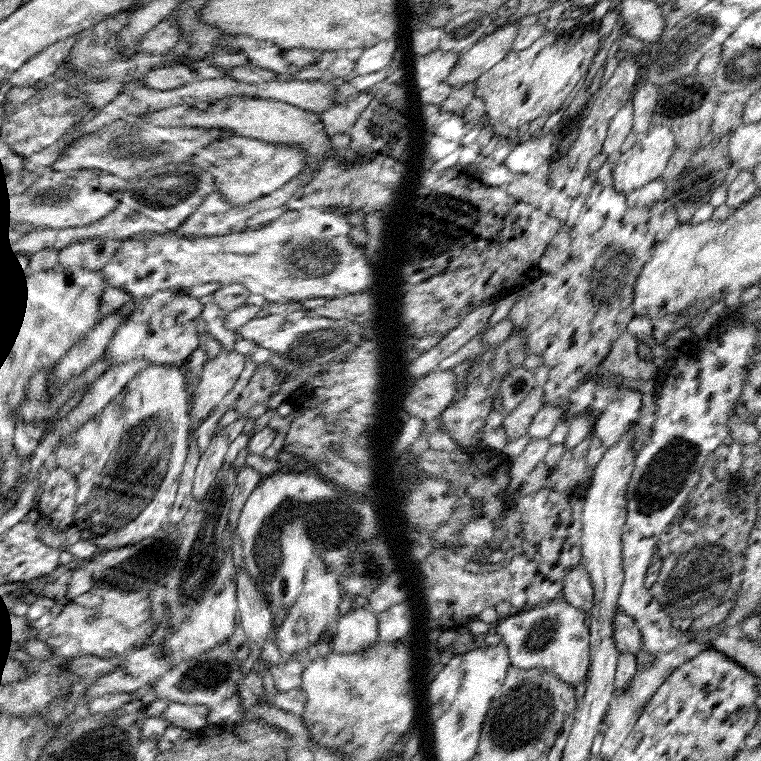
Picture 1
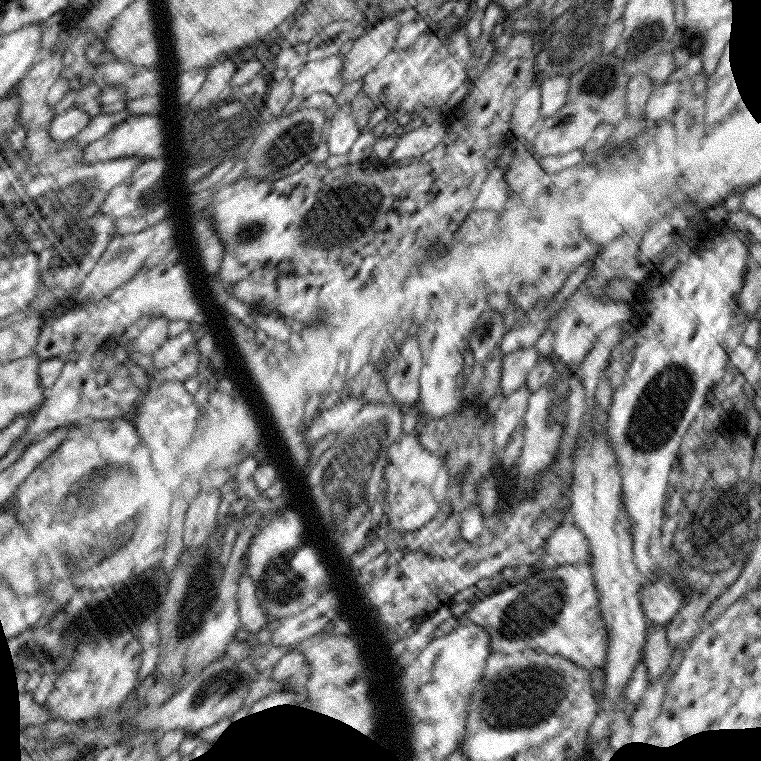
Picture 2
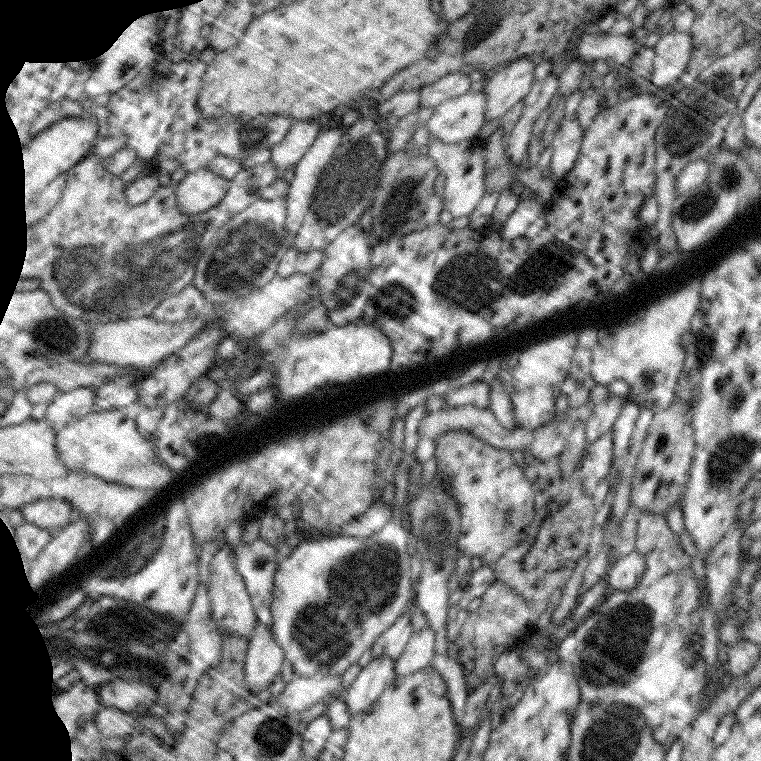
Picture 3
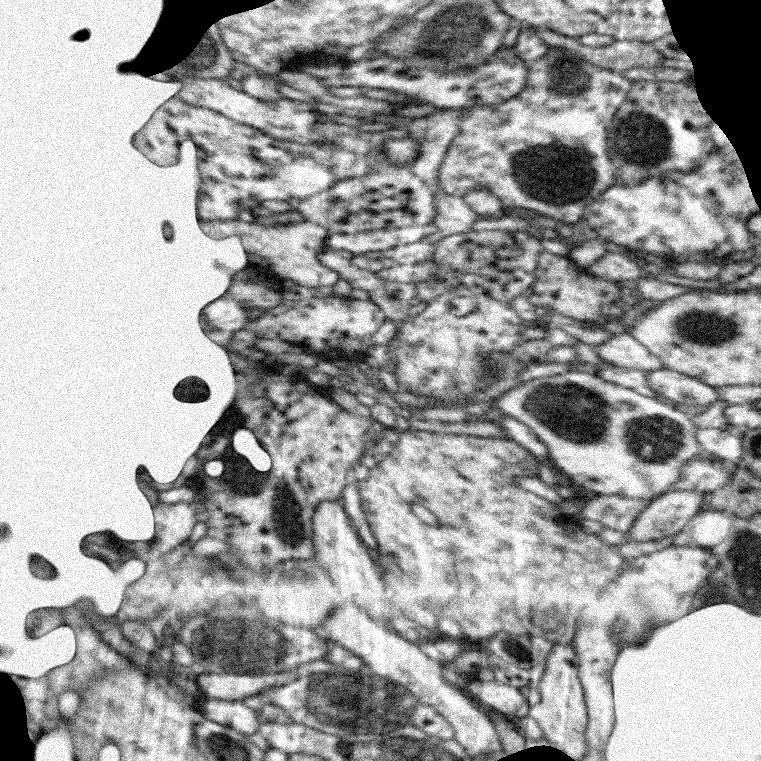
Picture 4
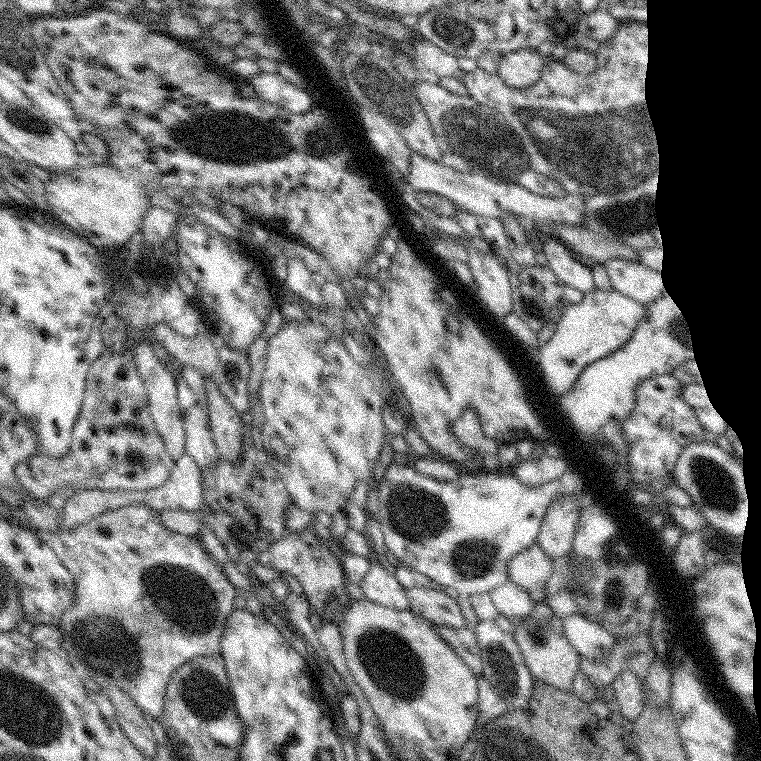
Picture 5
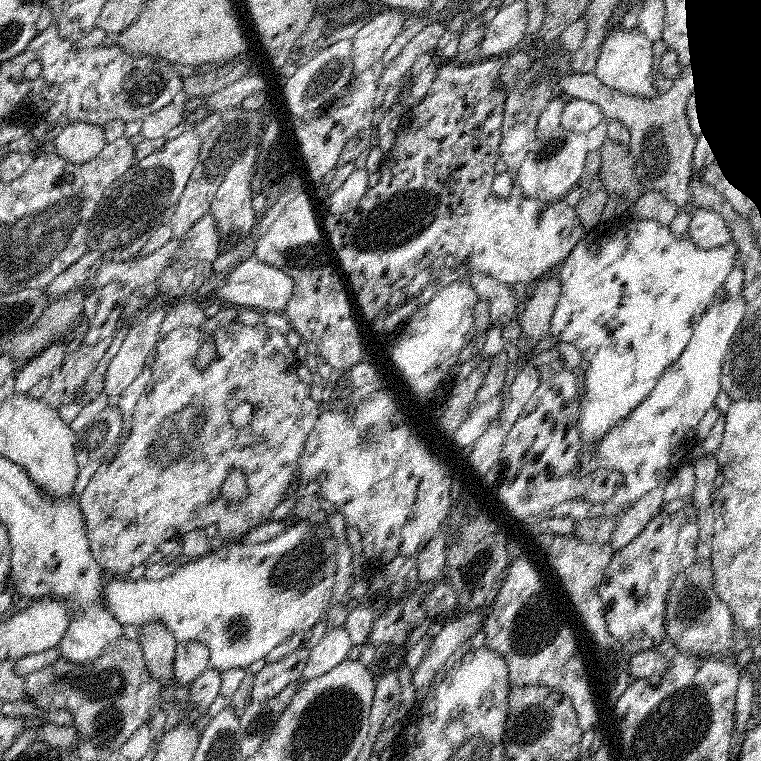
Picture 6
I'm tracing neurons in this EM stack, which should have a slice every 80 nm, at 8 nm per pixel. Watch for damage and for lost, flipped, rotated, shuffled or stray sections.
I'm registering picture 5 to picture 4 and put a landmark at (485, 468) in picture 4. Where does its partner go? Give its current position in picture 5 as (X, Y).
(440, 405)

